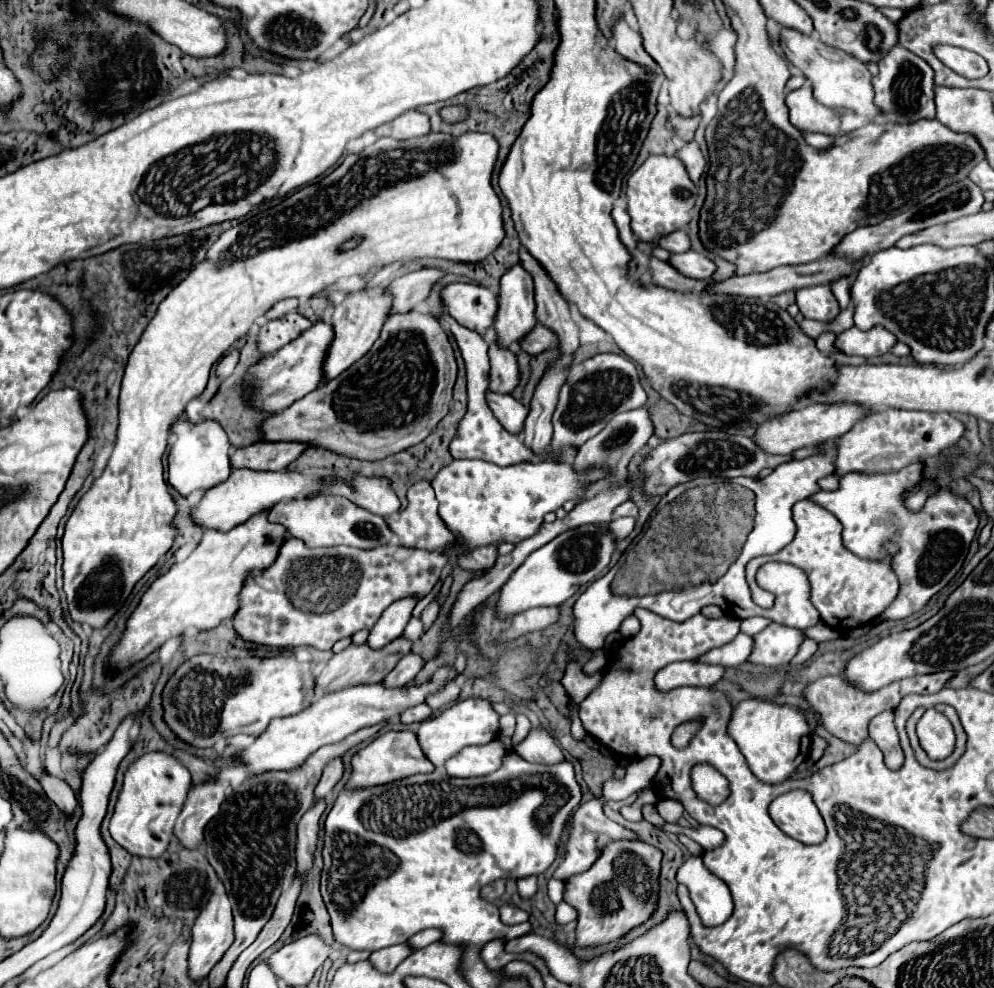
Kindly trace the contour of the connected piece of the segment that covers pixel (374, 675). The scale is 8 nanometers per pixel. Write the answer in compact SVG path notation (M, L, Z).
M399 636L399 640L389 642L385 648L379 650L371 650L369 644L349 644L343 652L335 654L329 664L325 666L325 670L317 676L317 686L327 686L329 690L339 690L339 688L347 688L353 684L373 684L373 682L381 682L401 660L401 656L405 656L407 652L411 652L411 640L407 640L405 636Z

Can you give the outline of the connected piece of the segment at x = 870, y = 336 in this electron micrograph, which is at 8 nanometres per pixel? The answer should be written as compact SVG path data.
M849 328L841 332L835 340L837 348L845 352L847 356L881 356L893 348L897 338L885 330L885 328L871 328L871 330L859 330L859 328Z

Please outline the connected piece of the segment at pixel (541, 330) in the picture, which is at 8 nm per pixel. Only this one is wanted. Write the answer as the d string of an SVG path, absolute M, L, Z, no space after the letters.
M537 324L533 328L533 332L525 334L521 340L519 340L519 348L525 350L527 354L541 354L543 350L547 348L553 348L557 344L557 338L553 336L553 332L541 324Z

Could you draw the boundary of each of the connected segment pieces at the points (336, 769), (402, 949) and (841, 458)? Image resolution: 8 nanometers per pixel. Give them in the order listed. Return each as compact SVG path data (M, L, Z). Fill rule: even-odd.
M343 758L331 760L323 770L323 776L321 776L321 780L319 780L317 788L315 788L315 796L325 798L331 792L331 788L339 782L341 776L343 776Z
M407 943L387 946L373 952L369 960L379 972L393 972L399 962L403 962L411 954L411 948Z
M871 410L853 430L835 440L837 458L835 474L847 472L891 472L911 462L925 462L931 456L941 454L953 446L961 434L963 424L951 414L929 414L929 412L905 412L905 410Z

